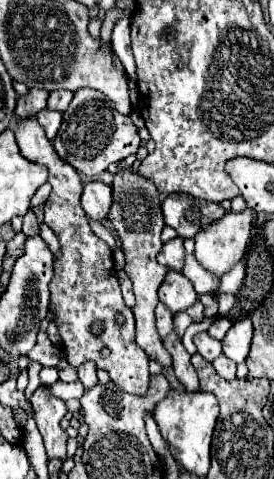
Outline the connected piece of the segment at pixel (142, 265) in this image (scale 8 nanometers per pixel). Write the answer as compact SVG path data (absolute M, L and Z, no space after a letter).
M123 162L117 164L117 174L113 178L113 204L109 208L107 220L111 222L111 228L117 232L121 240L121 250L125 254L125 274L133 282L133 294L137 298L137 304L133 306L135 322L137 322L137 344L161 366L171 366L171 356L163 348L163 342L155 330L155 306L159 304L157 290L167 274L167 266L161 266L157 262L157 254L161 250L161 230L165 226L163 222L163 210L159 200L159 190L149 178L133 170L133 166L123 166Z

